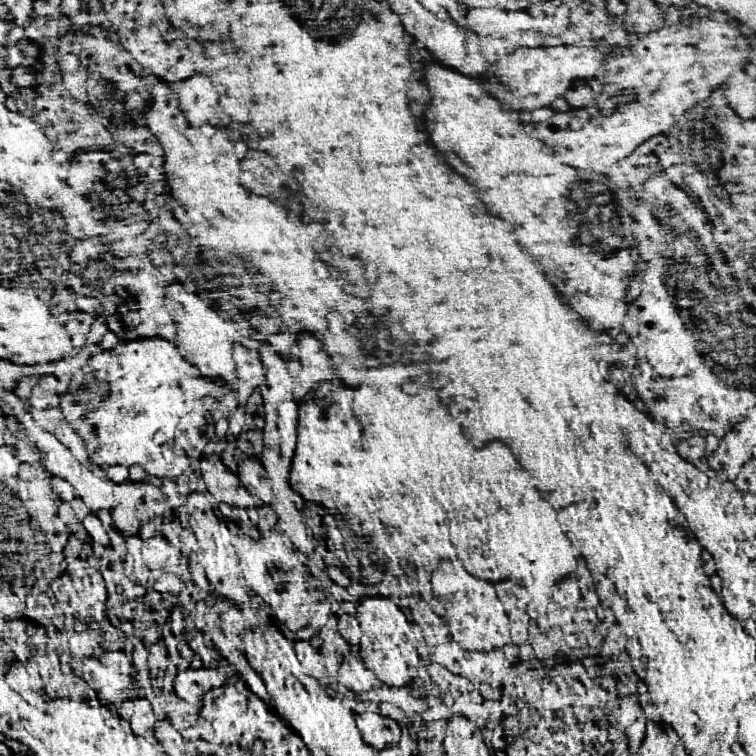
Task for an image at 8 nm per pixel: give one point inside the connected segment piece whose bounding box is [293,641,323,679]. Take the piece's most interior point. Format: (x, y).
(308, 655)

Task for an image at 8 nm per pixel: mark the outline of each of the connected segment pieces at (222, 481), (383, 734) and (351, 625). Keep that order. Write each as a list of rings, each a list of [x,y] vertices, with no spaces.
[[[201,459],[201,475],[207,487],[207,493],[217,503],[227,503],[233,507],[247,507],[251,499],[243,491],[235,473],[231,473],[221,459]]]
[[[361,713],[355,717],[357,727],[361,727],[361,737],[375,749],[383,749],[387,745],[397,745],[403,729],[393,721],[379,713]]]
[[[339,615],[339,631],[341,631],[341,637],[349,643],[349,645],[357,645],[359,643],[359,637],[361,637],[361,633],[359,633],[359,625],[357,625],[357,621],[355,621],[355,617],[351,617],[351,615]]]

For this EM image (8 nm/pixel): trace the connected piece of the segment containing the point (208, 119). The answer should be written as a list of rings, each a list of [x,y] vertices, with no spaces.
[[[197,73],[191,79],[179,83],[181,109],[189,125],[215,125],[219,109],[219,93],[209,75]]]

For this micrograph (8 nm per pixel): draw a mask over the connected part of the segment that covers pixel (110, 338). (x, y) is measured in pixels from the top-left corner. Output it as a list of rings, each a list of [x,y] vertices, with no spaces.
[[[101,316],[98,319],[103,319],[103,321],[105,321],[105,325],[107,325],[107,333],[105,333],[105,335],[102,335],[102,340],[100,342],[102,349],[111,350],[115,349],[115,347],[117,347],[119,343],[127,343],[127,341],[119,341],[119,339],[117,339],[117,335],[115,335],[115,333],[113,333],[113,331],[109,329],[109,323],[107,323],[105,316]]]

